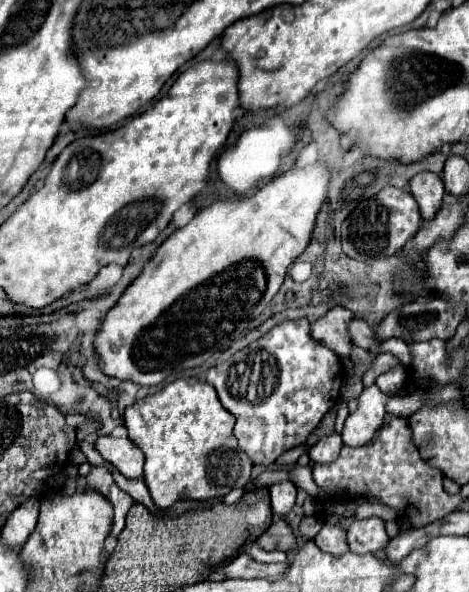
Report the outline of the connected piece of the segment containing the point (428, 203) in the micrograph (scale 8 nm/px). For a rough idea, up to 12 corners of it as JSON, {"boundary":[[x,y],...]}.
{"boundary":[[419,173],[409,189],[421,217],[433,219],[445,193],[441,177]]}

